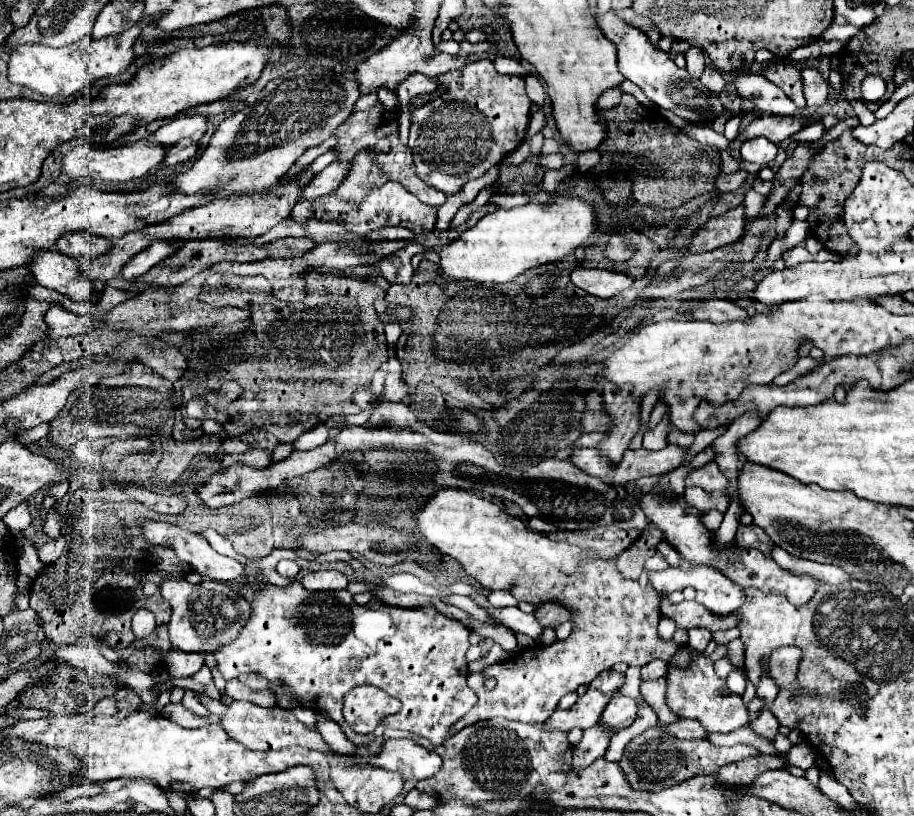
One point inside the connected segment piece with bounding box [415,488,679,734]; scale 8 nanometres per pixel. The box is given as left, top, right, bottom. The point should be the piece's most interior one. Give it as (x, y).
(615, 620)

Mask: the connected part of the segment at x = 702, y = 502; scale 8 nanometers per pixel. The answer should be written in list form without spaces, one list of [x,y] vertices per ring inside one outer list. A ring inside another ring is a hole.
[[[685,488],[685,500],[697,510],[719,510],[725,514],[729,506],[729,496],[725,492],[705,492],[703,488]]]

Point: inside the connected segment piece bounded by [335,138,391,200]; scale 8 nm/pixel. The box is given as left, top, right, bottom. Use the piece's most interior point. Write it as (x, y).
(365, 173)

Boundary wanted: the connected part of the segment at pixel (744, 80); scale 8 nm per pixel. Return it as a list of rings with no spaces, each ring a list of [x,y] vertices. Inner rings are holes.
[[[739,72],[735,78],[735,90],[741,98],[751,100],[765,114],[793,116],[797,112],[797,106],[787,98],[787,94],[761,74]]]

